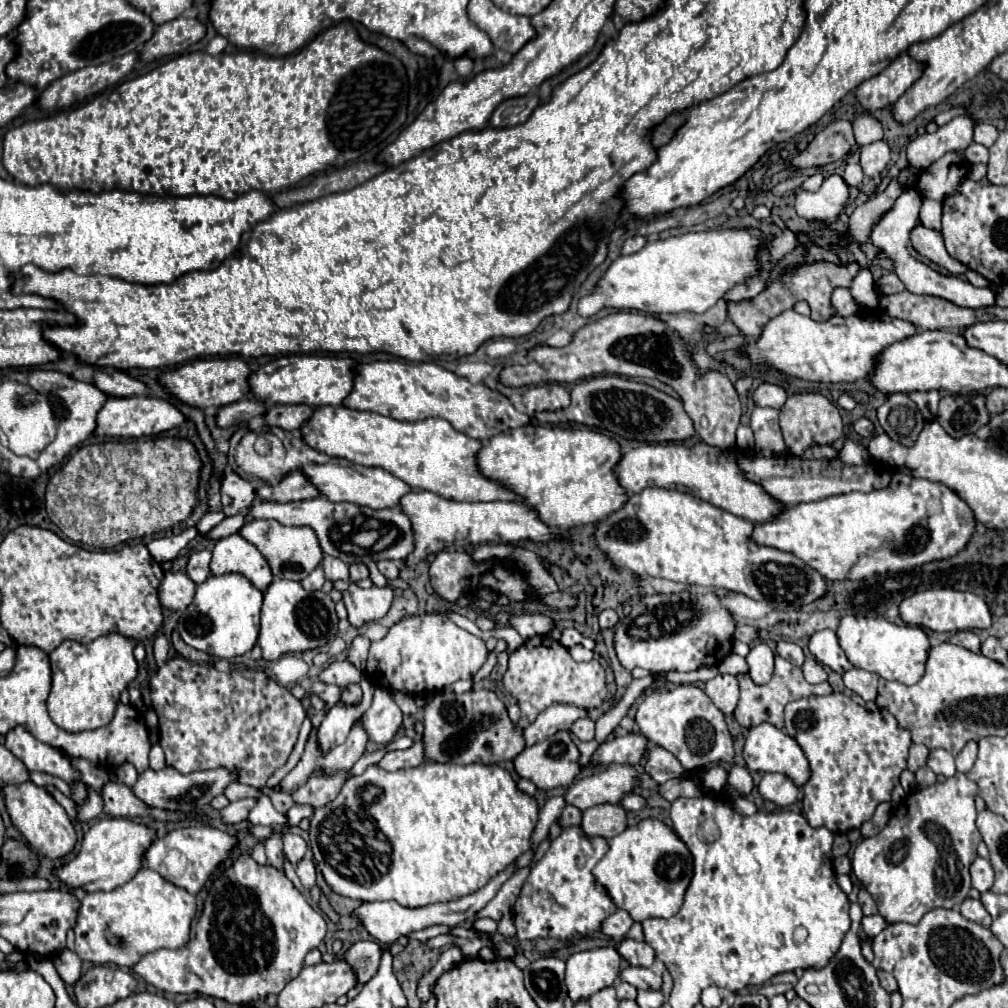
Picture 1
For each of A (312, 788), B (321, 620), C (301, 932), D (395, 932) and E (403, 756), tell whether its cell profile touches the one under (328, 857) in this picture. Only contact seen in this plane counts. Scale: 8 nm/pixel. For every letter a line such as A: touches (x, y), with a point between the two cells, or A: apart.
A: touches (335, 796)
B: apart
C: apart
D: touches (452, 899)
E: touches (399, 769)

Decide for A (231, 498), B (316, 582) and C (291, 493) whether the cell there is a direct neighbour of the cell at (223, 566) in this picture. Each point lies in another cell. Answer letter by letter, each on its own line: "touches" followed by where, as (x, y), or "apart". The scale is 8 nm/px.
A: apart
B: apart
C: apart

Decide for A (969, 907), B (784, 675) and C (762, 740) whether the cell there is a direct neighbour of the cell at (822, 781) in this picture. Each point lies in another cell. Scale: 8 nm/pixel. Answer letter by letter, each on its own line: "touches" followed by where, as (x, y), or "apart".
A: apart
B: touches (799, 699)
C: touches (804, 754)

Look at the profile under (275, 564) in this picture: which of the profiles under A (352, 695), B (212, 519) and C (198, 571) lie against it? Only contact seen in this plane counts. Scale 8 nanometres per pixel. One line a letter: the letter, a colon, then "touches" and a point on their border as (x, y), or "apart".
A: apart
B: apart
C: apart

